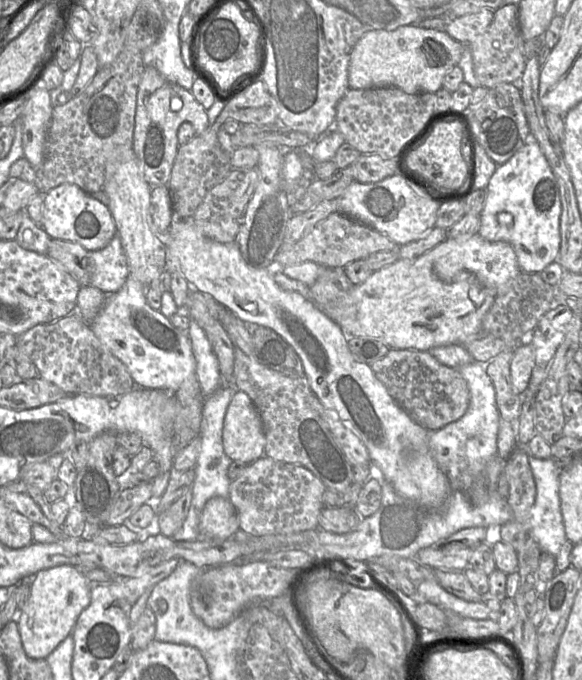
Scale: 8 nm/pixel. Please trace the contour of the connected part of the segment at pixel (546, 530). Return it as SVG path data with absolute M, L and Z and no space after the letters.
M530 456L529 463L536 483L536 499L528 514L528 537L537 541L543 553L557 557L566 538L561 501L559 495L560 471L558 461L551 458L539 459Z

